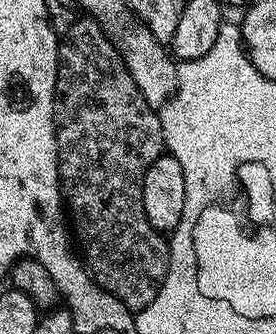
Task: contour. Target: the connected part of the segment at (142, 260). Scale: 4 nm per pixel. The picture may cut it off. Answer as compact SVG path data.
M82 16L79 22L74 22L66 31L61 31L58 44L58 75L54 85L54 135L56 136L56 148L58 149L58 188L62 192L65 213L68 215L69 225L72 227L72 238L76 243L77 253L84 263L86 271L94 278L94 282L100 288L106 290L116 300L120 300L132 312L143 310L156 296L158 287L162 284L162 278L166 275L166 264L168 261L168 246L163 235L151 228L144 216L142 207L142 177L148 172L150 165L156 159L163 157L164 143L162 141L162 125L158 119L159 111L144 100L140 88L132 80L122 58L116 51L110 39L101 26L89 16Z

